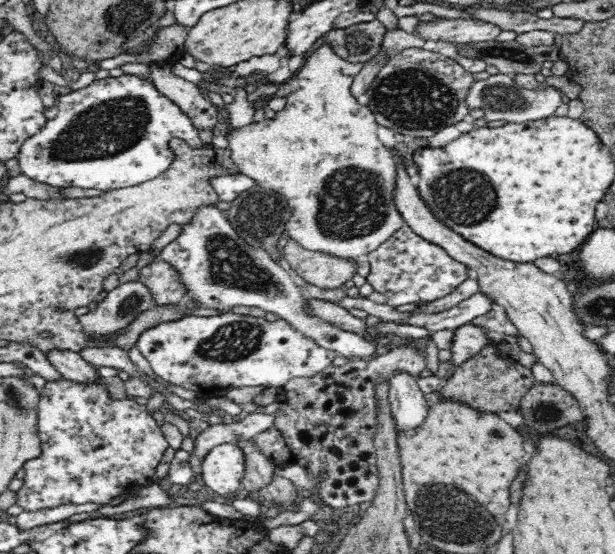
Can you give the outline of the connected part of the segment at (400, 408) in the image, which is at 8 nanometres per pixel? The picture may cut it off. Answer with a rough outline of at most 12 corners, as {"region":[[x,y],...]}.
{"region":[[406,371],[389,384],[396,433],[413,432],[429,414],[427,396]]}

